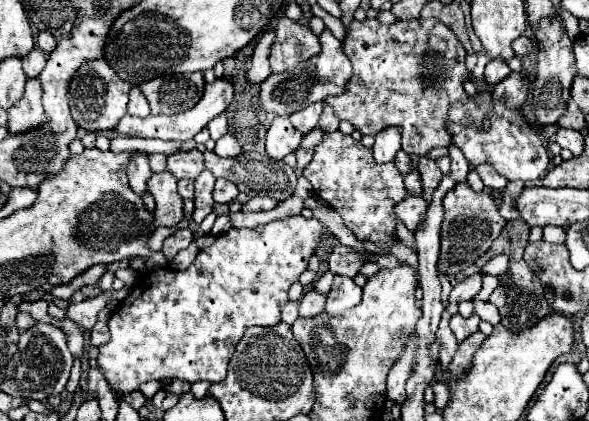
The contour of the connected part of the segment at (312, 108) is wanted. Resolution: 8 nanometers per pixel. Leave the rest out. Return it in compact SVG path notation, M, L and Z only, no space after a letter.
M323 102L309 104L307 108L303 108L303 110L295 112L295 114L291 114L291 124L293 124L299 132L307 134L309 130L313 130L313 128L317 126L317 120L319 120L321 110L323 110Z

